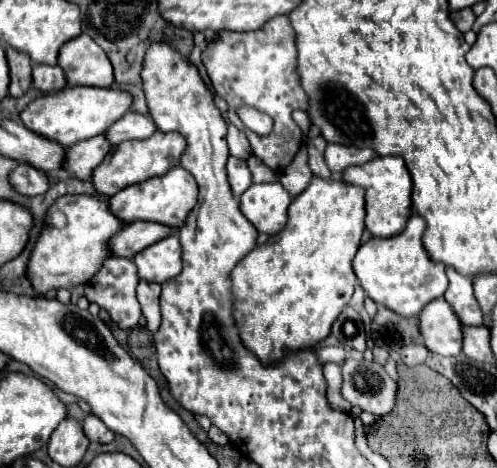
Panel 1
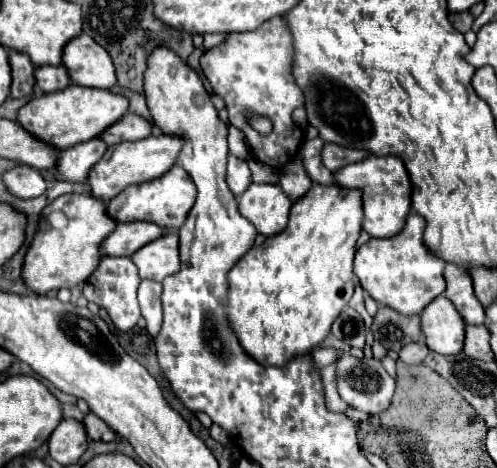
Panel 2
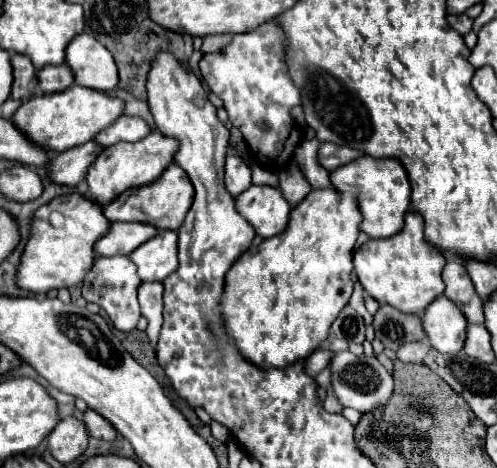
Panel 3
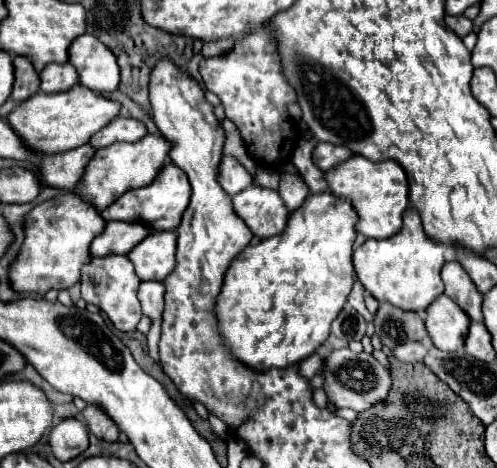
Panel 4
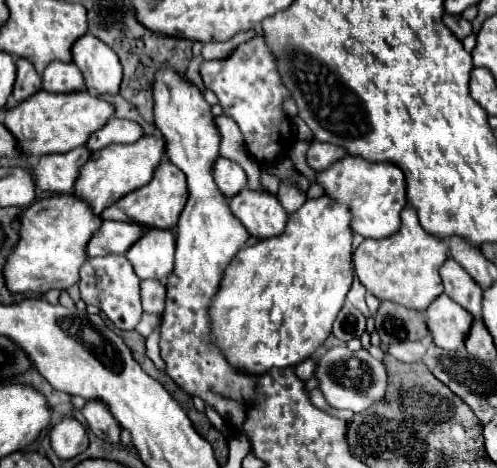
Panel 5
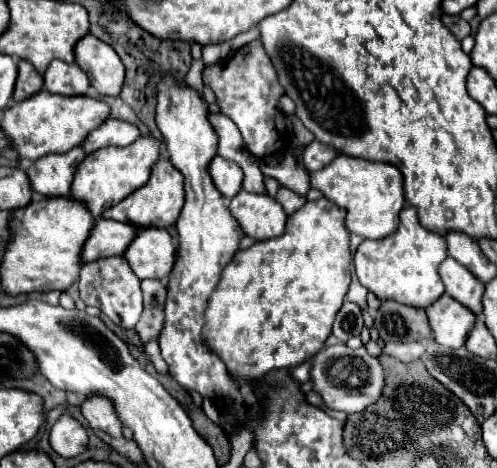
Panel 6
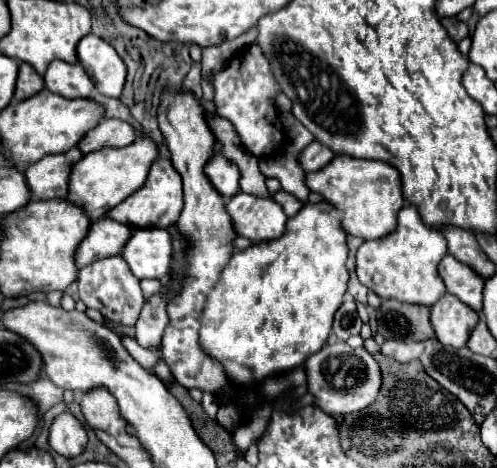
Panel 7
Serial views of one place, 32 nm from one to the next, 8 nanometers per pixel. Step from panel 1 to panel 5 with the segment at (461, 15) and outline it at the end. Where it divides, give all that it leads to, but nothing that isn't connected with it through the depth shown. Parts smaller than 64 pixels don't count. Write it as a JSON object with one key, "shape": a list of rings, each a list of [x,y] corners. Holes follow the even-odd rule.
{"shape":[[[444,14],[442,16],[444,24],[452,30],[452,34],[458,38],[458,40],[464,40],[470,32],[472,32],[472,26],[468,20],[464,20],[462,16],[452,16],[452,14]]]}

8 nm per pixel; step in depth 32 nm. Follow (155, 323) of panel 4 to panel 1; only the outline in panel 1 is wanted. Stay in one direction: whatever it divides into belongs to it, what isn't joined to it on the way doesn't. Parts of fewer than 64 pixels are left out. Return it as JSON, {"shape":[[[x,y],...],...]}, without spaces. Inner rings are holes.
{"shape":[[[140,280],[138,284],[138,302],[142,306],[142,314],[148,320],[146,328],[156,332],[160,328],[160,284],[152,284],[148,280]]]}

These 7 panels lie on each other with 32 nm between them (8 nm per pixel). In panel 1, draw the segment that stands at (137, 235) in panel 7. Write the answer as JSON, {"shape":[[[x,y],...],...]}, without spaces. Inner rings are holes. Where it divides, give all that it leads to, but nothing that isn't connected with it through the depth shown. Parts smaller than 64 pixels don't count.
{"shape":[[[174,232],[158,240],[156,244],[150,244],[148,248],[140,250],[134,256],[134,264],[138,266],[140,278],[158,284],[178,276],[182,270],[182,250],[178,242],[178,234]]]}

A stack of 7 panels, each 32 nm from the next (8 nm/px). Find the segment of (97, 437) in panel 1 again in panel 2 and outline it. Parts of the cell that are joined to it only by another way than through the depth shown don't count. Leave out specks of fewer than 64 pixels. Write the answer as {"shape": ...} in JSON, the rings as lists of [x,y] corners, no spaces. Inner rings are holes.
{"shape":[[[88,412],[84,416],[84,426],[86,426],[86,432],[92,440],[104,440],[104,442],[110,442],[116,438],[116,432],[112,432],[94,412]]]}

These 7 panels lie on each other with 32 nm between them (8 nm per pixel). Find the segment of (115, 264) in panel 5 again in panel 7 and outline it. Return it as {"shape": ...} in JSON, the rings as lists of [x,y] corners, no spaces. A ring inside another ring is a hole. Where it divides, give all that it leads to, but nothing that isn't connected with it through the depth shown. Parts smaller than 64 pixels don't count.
{"shape":[[[122,256],[102,258],[102,260],[96,260],[90,266],[82,268],[78,274],[78,292],[80,292],[80,300],[86,304],[86,308],[96,308],[104,318],[108,318],[110,322],[120,324],[120,326],[134,326],[140,316],[142,304],[144,304],[140,284],[136,280],[136,276],[132,276],[128,264],[124,264]]]}

